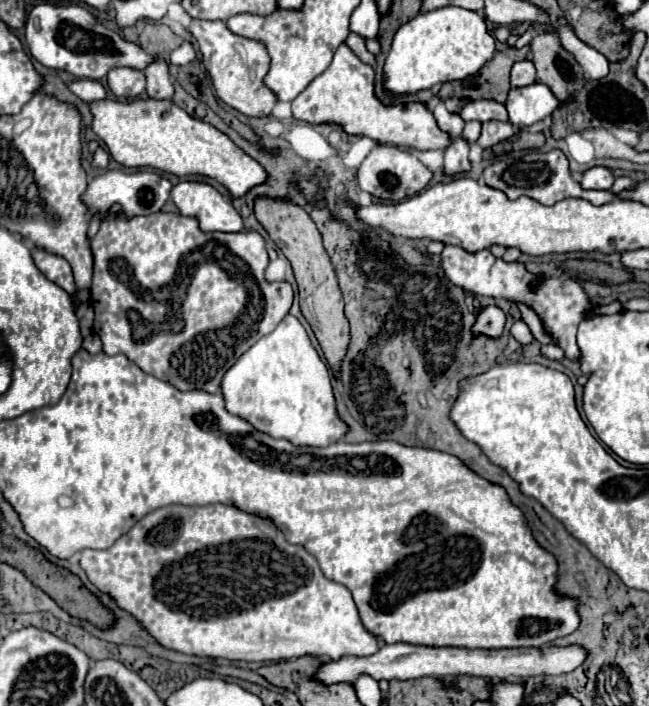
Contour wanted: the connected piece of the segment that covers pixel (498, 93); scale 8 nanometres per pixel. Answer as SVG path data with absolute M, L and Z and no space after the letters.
M524 45L522 49L508 47L508 51L498 51L476 77L468 77L464 81L444 83L438 95L442 99L446 97L470 97L470 99L494 99L498 103L504 103L508 91L510 91L510 67L516 61L532 59L530 45Z

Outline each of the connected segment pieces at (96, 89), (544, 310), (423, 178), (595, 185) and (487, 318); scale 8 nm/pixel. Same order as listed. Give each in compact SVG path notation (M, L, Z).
M76 79L76 81L70 81L70 83L68 83L68 89L70 89L74 95L78 95L80 99L88 101L88 103L108 99L106 89L104 89L98 81L94 81L94 79Z
M446 245L442 251L442 267L452 283L460 285L462 289L466 289L474 295L488 295L488 297L496 297L496 299L502 297L512 303L522 303L522 305L528 305L530 309L534 309L536 315L540 317L544 329L548 331L548 335L556 341L556 345L560 345L564 349L566 359L580 361L582 353L576 343L578 325L588 317L596 317L592 313L592 309L600 307L600 303L592 301L592 297L586 293L582 281L572 279L572 277L560 279L560 277L550 277L550 275L542 275L542 273L530 273L522 263L518 263L518 261L506 263L506 261L494 257L488 249L470 253L470 251L464 251L462 247L452 247L452 245Z
M376 145L370 151L370 155L362 161L356 175L358 187L384 203L400 203L404 199L414 197L416 193L428 187L430 179L432 179L432 171L424 163L420 163L412 153L394 145Z
M590 167L584 171L580 185L584 189L610 189L614 183L614 175L608 167Z
M488 305L488 307L478 307L474 311L476 315L476 321L472 325L472 335L478 337L478 335L484 335L484 337L500 337L502 331L504 331L504 325L506 325L506 313L496 307L496 305Z

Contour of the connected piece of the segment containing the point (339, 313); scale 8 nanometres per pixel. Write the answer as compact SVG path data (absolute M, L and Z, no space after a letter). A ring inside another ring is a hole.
M256 197L254 199L254 215L256 219L264 225L272 241L284 251L288 261L292 263L294 277L298 283L300 291L300 309L310 323L328 363L332 367L338 367L340 359L344 357L344 347L348 347L348 321L344 317L344 301L342 293L338 287L338 277L334 273L334 267L330 263L330 257L326 255L322 247L322 237L306 213L304 207L276 197L276 199L266 199L266 197Z

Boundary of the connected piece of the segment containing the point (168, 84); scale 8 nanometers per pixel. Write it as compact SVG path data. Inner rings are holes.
M154 55L154 61L146 65L144 75L148 79L148 85L146 85L148 97L152 97L152 99L172 99L174 87L172 87L172 81L170 81L168 63L162 57Z

